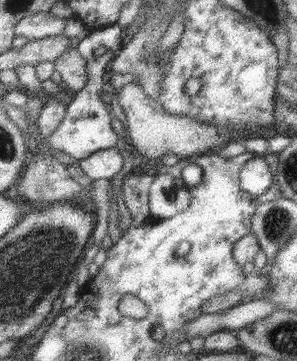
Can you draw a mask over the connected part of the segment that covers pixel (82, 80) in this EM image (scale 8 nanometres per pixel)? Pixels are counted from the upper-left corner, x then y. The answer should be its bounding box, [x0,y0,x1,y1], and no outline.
[55,47,89,93]

